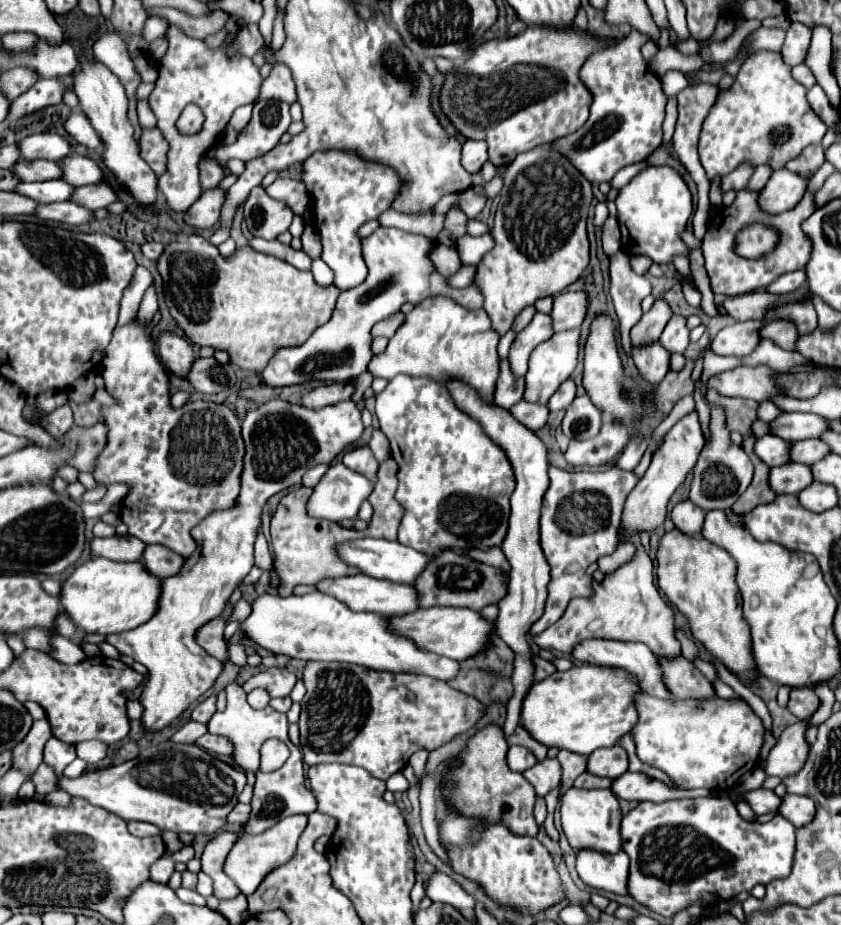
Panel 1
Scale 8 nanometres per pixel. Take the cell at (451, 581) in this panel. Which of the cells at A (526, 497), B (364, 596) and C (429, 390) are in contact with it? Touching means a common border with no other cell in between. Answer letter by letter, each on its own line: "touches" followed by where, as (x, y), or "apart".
A: touches (506, 589)
B: touches (417, 594)
C: touches (445, 549)

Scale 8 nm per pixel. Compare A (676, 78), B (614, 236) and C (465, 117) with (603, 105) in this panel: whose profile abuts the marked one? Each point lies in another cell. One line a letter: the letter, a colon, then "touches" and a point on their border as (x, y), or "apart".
A: touches (662, 89)
B: apart
C: touches (587, 89)

